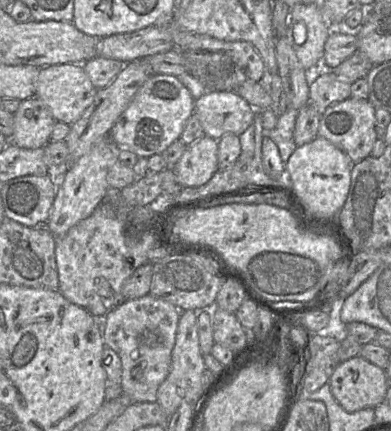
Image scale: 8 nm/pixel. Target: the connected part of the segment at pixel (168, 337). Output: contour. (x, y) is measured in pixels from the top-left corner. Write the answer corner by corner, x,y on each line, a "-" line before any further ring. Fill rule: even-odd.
148,294
124,301
103,318
104,343
121,359
121,388
131,403
157,401
158,388
171,370
180,315
172,303

